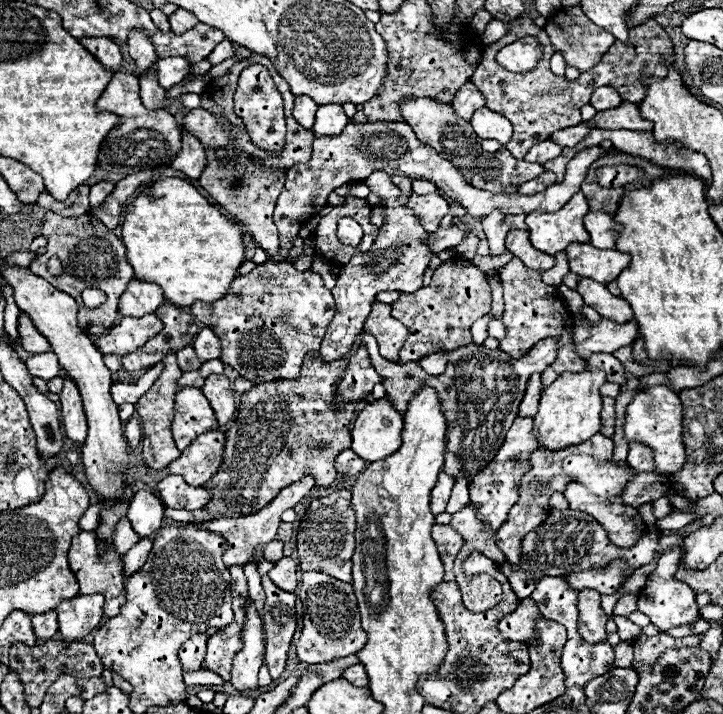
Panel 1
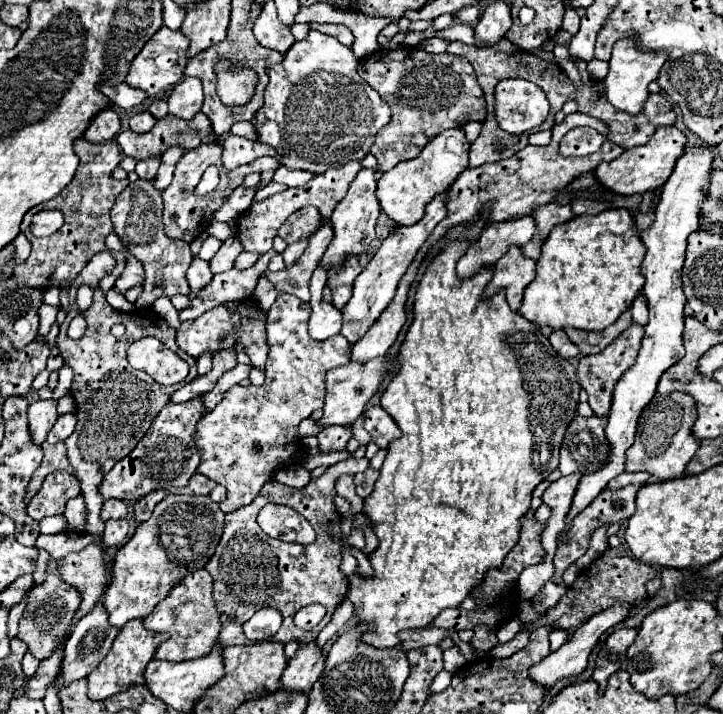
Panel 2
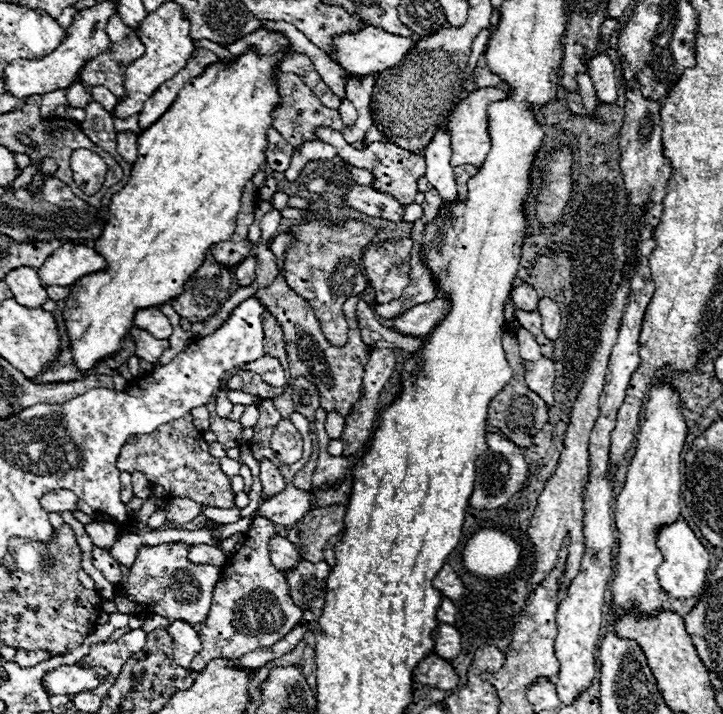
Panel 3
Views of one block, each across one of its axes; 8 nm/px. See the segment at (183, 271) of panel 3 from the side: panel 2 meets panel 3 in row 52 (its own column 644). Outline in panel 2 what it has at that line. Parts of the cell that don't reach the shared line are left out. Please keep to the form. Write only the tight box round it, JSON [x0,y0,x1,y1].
[520,210,646,330]

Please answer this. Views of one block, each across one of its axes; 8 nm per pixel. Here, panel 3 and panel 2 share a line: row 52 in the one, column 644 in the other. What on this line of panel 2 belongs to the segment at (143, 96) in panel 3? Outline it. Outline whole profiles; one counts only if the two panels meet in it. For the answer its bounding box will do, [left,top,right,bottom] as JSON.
[596,126,686,196]

